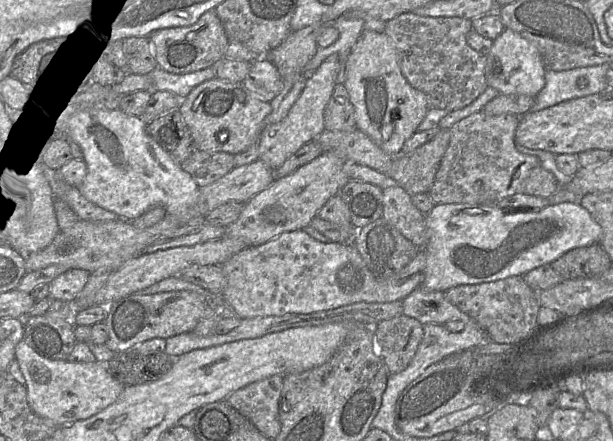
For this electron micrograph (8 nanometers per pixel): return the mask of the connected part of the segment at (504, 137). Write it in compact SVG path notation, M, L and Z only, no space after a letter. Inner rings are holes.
M481 110L460 120L450 128L450 143L429 191L435 204L494 205L501 199L521 191L525 179L532 170L541 166L541 162L538 157L523 154L517 149L516 128L519 117L515 114L489 116Z

